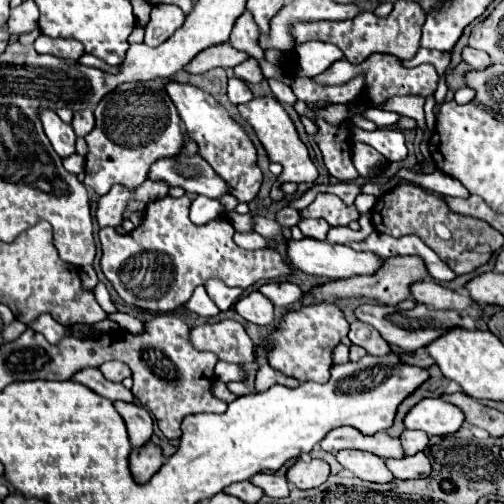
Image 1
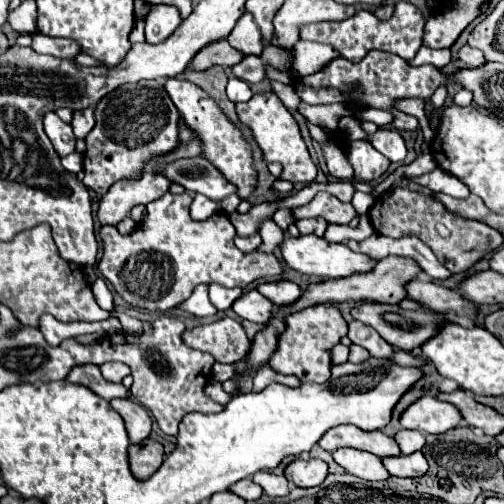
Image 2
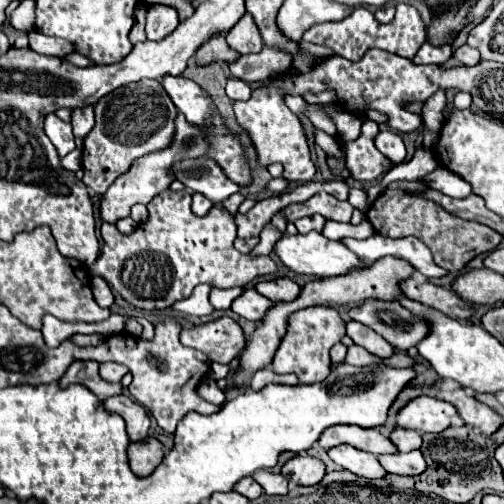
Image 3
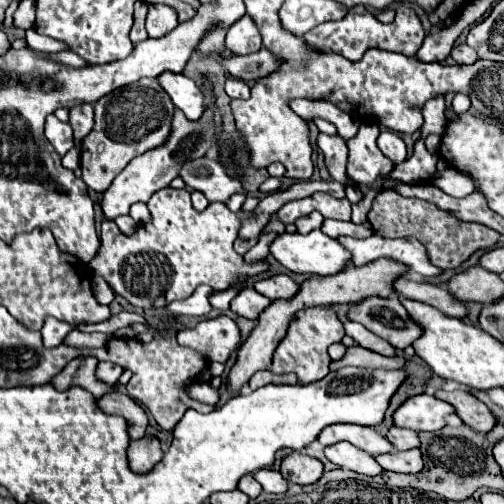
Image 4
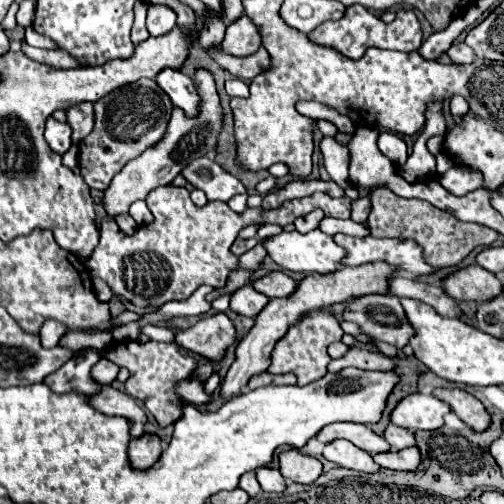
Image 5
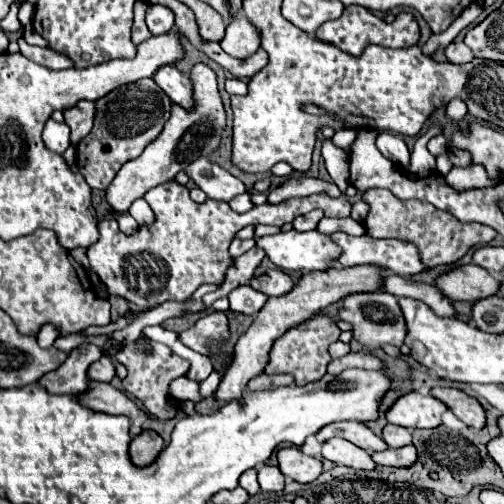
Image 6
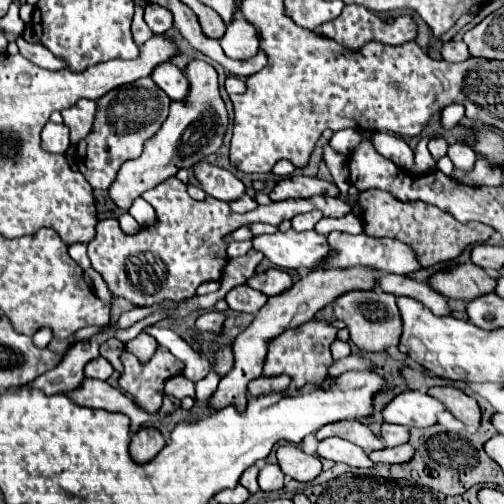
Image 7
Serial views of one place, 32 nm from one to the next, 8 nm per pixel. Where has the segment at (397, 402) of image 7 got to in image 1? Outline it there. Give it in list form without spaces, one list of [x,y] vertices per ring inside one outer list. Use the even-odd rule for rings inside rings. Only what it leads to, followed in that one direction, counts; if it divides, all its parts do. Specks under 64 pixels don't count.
[[[426,398],[408,412],[404,424],[408,430],[422,430],[428,436],[448,436],[458,432],[464,420],[460,408],[440,398]]]

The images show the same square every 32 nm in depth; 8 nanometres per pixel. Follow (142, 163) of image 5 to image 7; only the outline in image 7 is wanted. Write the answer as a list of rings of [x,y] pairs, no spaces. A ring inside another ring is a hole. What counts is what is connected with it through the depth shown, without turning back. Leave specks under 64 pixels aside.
[[[194,60],[194,62],[190,62],[186,76],[190,80],[188,100],[170,104],[170,116],[162,124],[160,132],[144,144],[144,152],[140,158],[128,160],[120,168],[116,180],[108,188],[110,200],[120,210],[128,210],[132,206],[132,202],[138,196],[142,196],[146,190],[176,176],[176,172],[180,168],[190,168],[192,164],[214,154],[222,146],[222,138],[224,138],[226,128],[228,128],[228,114],[226,114],[224,102],[222,102],[220,92],[218,92],[216,70],[204,60]]]

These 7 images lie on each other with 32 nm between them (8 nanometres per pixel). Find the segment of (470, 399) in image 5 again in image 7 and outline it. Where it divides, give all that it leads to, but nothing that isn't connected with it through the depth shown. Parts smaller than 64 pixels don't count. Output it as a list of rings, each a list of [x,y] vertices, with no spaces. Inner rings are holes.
[[[450,386],[430,388],[428,394],[434,396],[434,398],[438,398],[446,406],[446,410],[450,410],[466,426],[478,430],[478,426],[482,422],[482,412],[480,412],[480,406],[478,406],[478,402],[474,398],[466,396],[458,388],[450,388]]]

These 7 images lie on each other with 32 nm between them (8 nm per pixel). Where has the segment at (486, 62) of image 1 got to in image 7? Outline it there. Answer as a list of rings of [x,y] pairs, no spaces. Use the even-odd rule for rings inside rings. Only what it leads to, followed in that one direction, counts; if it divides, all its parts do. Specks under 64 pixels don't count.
[[[450,40],[442,46],[442,56],[446,62],[464,62],[470,58],[470,52],[462,40]]]

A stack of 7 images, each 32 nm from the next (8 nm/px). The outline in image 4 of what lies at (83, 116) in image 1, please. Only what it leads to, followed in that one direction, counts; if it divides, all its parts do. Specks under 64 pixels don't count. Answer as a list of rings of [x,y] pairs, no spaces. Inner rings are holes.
[[[82,104],[70,110],[70,124],[74,128],[74,140],[80,142],[94,126],[94,110],[92,104]]]

